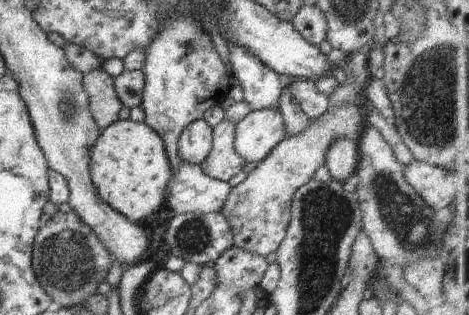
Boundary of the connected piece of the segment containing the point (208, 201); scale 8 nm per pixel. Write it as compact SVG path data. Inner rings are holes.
M181 161L178 171L167 186L167 205L175 215L195 213L206 215L219 212L232 186L207 176L200 165Z

